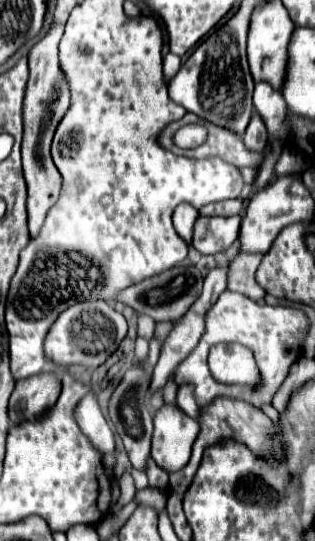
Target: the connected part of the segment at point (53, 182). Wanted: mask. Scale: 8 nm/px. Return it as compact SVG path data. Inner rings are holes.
M53 23L49 33L33 45L29 51L29 81L25 89L23 99L23 145L21 145L21 157L23 157L23 175L27 181L27 215L29 215L29 233L35 237L45 221L47 211L51 205L55 205L61 189L61 177L59 171L55 171L55 165L51 161L51 137L55 133L55 125L61 121L67 105L69 105L69 93L67 83L63 81L63 75L59 73L59 59L57 59L57 47L59 39L63 35L63 25Z

